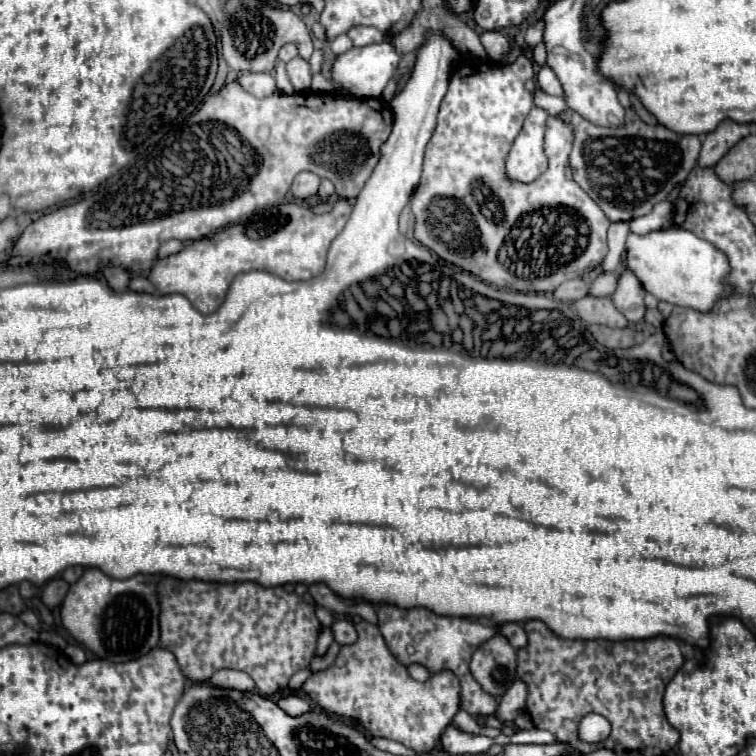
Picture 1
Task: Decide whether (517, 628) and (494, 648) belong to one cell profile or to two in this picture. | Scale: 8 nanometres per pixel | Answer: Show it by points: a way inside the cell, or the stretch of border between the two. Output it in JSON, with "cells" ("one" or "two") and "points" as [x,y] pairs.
{"cells":"two","points":[[497,633],[505,637],[505,639],[507,639],[507,641],[509,641],[509,643],[517,650]]}

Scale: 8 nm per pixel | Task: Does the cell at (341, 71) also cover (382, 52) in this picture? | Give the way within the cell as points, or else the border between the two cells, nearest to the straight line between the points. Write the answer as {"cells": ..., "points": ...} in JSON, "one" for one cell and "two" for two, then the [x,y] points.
{"cells":"one","points":[[370,61]]}

